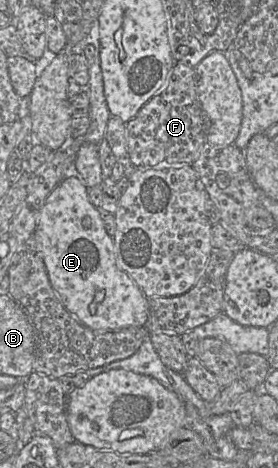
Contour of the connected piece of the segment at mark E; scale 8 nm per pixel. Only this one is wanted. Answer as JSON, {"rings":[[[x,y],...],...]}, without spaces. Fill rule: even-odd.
{"rings":[[[78,175],[65,176],[48,195],[33,237],[54,291],[80,323],[99,331],[146,325],[149,298],[118,266],[113,237],[107,233],[102,213],[90,201]]]}

